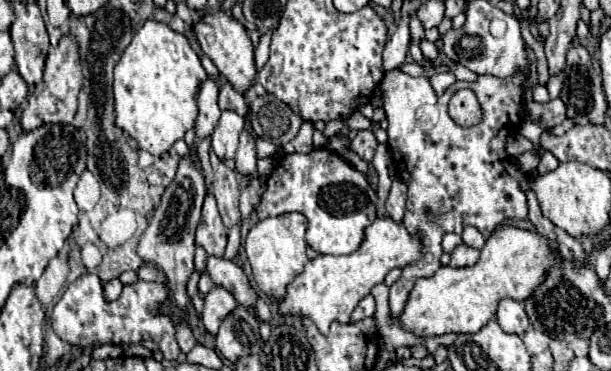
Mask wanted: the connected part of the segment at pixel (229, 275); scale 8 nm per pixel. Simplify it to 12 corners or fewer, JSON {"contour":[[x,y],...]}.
{"contour":[[210,256],[206,272],[244,308],[258,294],[234,260]]}

